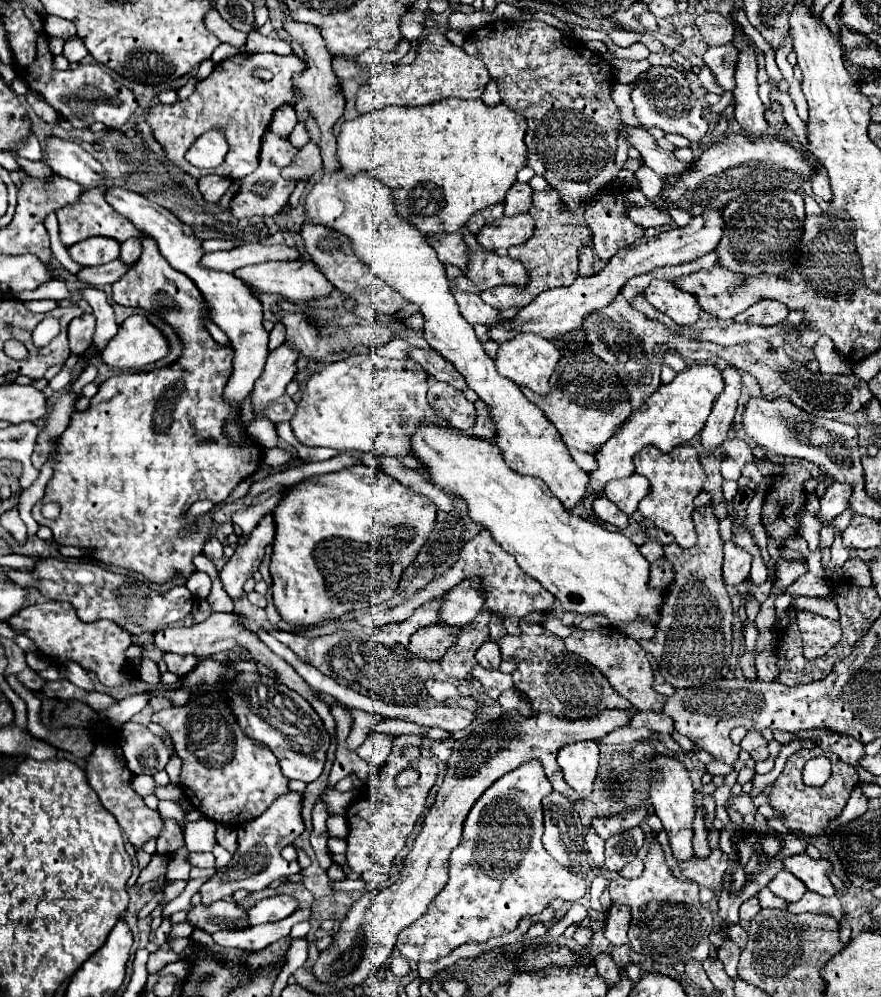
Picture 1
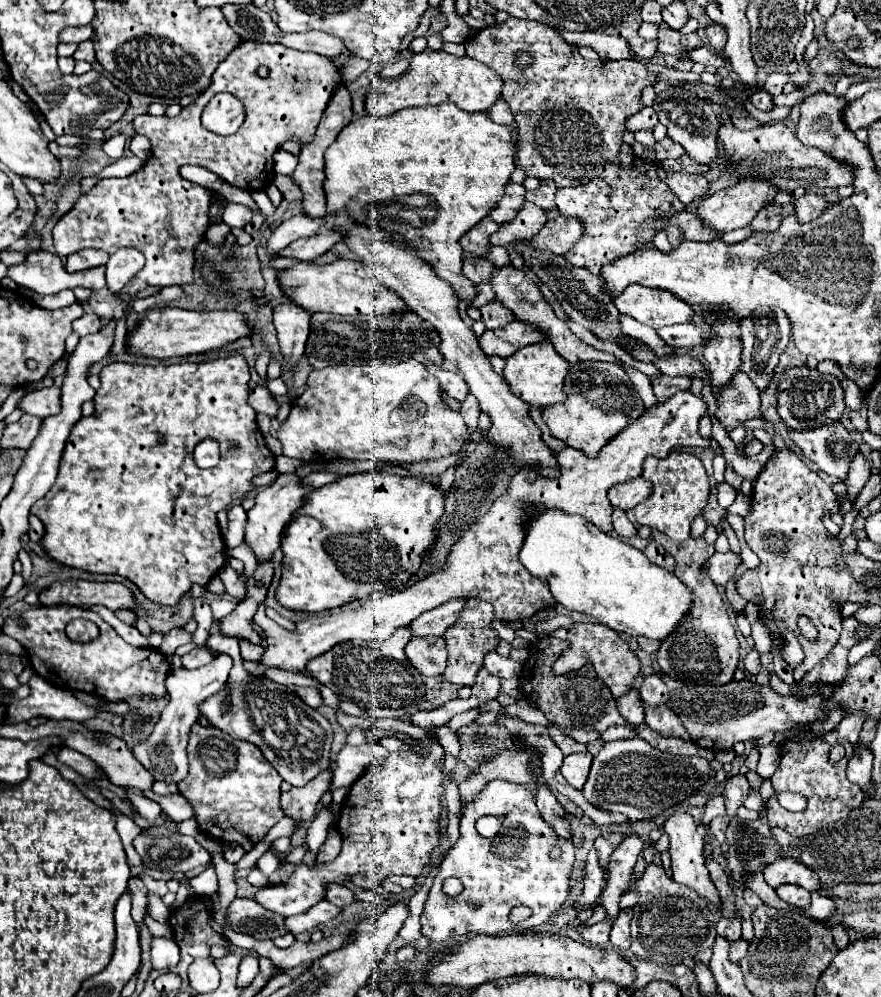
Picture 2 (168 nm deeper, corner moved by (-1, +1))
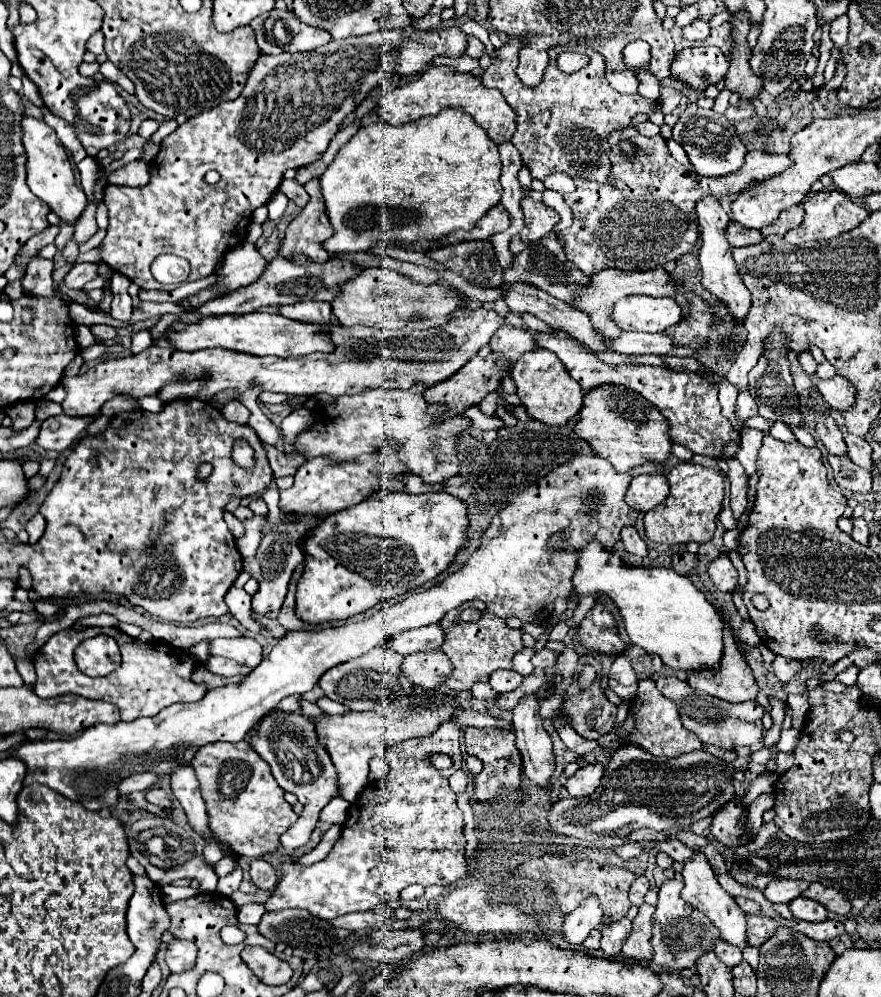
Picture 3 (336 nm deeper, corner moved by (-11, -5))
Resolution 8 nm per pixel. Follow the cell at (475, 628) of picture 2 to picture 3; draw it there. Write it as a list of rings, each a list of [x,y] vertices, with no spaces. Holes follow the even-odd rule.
[[[473,600],[463,604],[457,610],[451,610],[441,618],[439,626],[445,630],[445,642],[441,650],[449,656],[453,664],[453,674],[445,682],[447,688],[451,690],[469,690],[477,682],[489,682],[489,674],[497,668],[513,668],[513,656],[523,650],[523,640],[521,640],[521,630],[509,628],[505,620],[495,616],[493,612],[487,610],[487,606],[481,600]],[[463,608],[477,608],[481,612],[481,618],[477,622],[469,624],[453,624],[455,616]]]

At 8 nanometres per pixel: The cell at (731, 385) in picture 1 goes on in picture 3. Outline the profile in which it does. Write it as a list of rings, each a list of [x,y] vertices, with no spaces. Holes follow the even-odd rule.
[[[707,196],[697,202],[697,216],[699,216],[699,226],[701,226],[701,238],[703,238],[703,246],[699,248],[699,264],[701,264],[701,272],[703,272],[701,284],[715,298],[719,298],[723,304],[727,304],[727,308],[731,310],[737,324],[743,324],[743,318],[747,316],[747,312],[751,308],[751,294],[747,292],[745,284],[741,282],[741,276],[737,274],[731,246],[725,238],[725,226],[729,226],[729,216],[721,208],[719,200],[713,196]]]

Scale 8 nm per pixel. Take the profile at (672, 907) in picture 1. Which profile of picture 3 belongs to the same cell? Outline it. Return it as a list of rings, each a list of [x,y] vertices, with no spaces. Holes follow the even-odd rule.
[[[665,880],[663,886],[659,888],[659,902],[657,910],[653,916],[653,962],[665,970],[683,970],[683,968],[693,968],[695,960],[699,954],[705,954],[713,950],[713,944],[717,940],[717,928],[707,922],[699,910],[689,906],[681,896],[683,882],[681,880]]]

